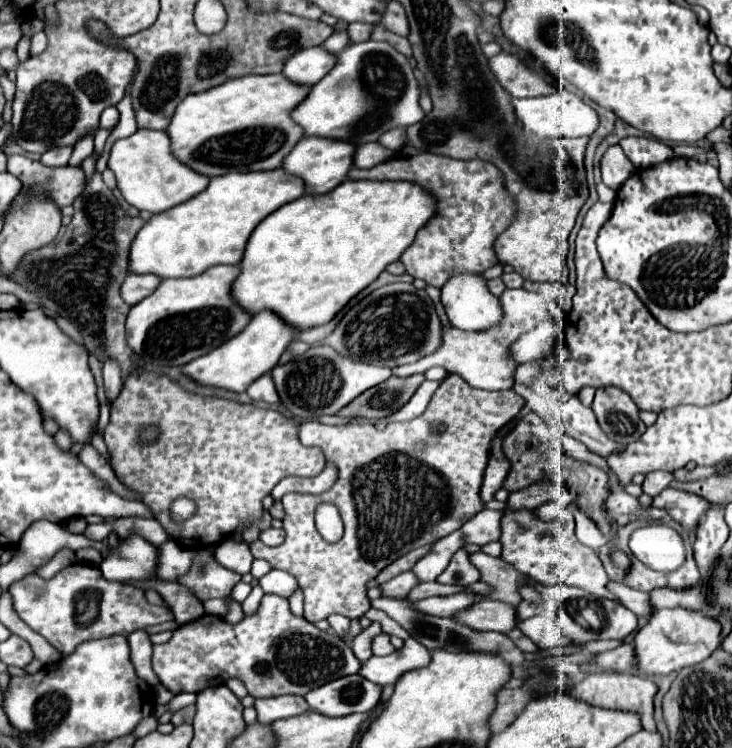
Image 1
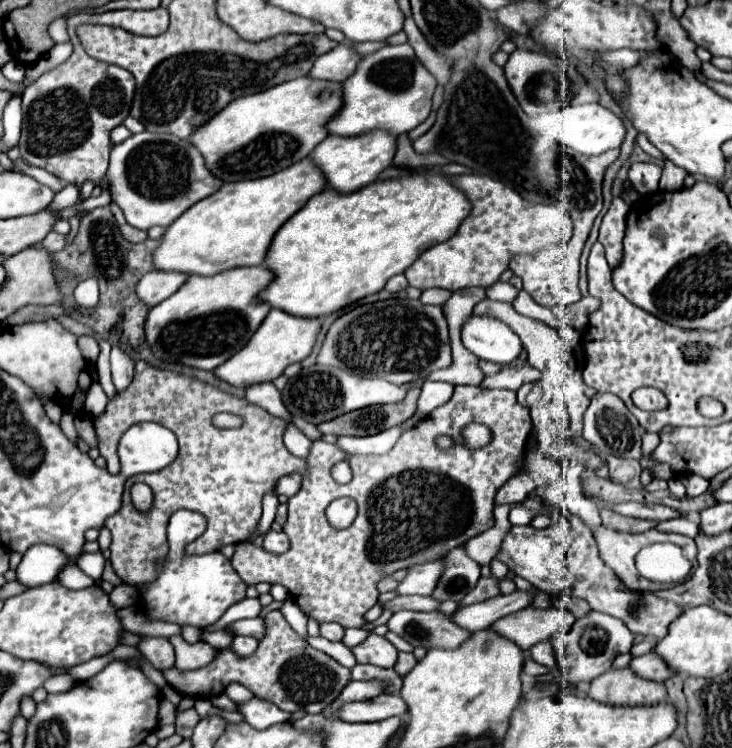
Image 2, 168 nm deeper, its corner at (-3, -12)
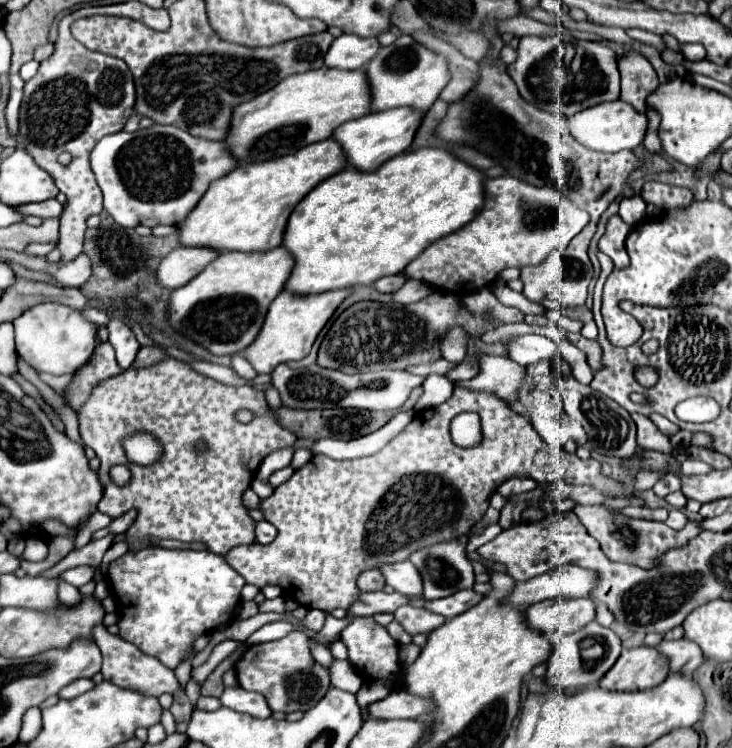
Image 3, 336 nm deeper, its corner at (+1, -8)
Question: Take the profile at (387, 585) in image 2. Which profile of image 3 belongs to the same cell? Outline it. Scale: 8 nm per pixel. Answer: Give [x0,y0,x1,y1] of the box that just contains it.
[357,570,385,592]

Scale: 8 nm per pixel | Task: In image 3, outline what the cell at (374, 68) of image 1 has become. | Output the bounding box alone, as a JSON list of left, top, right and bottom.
[365,36,449,112]

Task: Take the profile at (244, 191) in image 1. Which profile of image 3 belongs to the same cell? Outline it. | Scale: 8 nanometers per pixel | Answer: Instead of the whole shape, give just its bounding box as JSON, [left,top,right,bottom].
[177,140,345,252]

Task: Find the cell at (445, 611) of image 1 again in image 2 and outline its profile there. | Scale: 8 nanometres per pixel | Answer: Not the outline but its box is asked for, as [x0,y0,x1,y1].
[453,590,533,632]

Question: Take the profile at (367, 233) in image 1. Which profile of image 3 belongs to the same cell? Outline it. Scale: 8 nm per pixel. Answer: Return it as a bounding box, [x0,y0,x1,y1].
[283,148,483,296]

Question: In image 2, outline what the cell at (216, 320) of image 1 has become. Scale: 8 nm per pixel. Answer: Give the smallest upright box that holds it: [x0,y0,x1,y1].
[145,266,273,370]

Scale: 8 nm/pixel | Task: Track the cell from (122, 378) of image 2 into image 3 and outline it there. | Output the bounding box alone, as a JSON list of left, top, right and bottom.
[107,320,141,370]

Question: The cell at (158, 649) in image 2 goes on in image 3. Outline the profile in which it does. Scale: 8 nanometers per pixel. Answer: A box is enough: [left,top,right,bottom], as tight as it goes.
[107,546,245,668]

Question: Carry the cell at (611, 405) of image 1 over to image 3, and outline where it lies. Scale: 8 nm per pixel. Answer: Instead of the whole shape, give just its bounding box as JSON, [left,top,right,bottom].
[555,362,637,458]

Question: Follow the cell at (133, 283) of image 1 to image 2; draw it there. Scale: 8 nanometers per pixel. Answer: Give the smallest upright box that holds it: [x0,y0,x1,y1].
[137,270,189,306]

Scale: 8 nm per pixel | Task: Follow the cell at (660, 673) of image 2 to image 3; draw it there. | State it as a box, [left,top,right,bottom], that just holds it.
[655,640,703,676]

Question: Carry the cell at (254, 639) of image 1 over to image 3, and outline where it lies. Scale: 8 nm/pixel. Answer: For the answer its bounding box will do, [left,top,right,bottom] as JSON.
[235,632,329,712]

